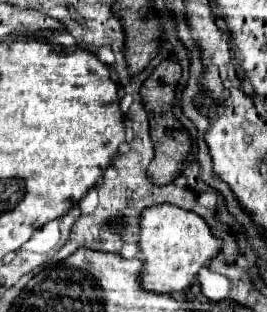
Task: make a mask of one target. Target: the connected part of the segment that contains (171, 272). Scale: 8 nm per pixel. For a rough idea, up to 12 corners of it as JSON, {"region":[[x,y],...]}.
{"region":[[173,204],[141,212],[143,288],[183,292],[221,252]]}

